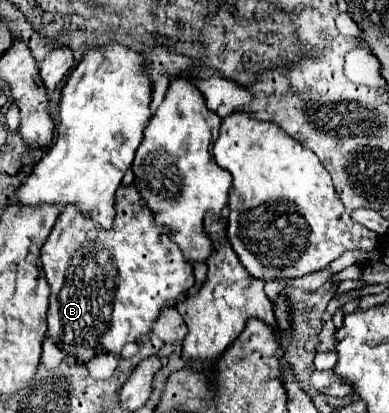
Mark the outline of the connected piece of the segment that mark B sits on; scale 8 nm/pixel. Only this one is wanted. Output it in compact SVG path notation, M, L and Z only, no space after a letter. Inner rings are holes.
M133 184L121 186L117 190L117 214L109 230L99 226L95 228L95 222L83 218L79 208L67 206L41 250L41 262L51 286L47 310L51 340L65 346L83 344L95 352L105 350L121 354L121 348L127 342L137 342L139 336L151 332L153 322L159 318L161 308L167 306L169 300L177 302L177 298L183 298L183 292L189 290L195 282L191 262L185 260L181 248L171 240L169 230L155 222L153 212L149 210L147 202L141 200Z

